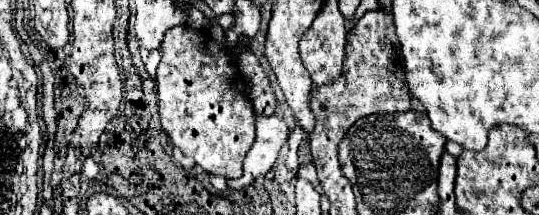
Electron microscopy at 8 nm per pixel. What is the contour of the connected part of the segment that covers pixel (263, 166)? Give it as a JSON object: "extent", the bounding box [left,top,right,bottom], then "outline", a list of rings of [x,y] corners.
{"extent":[227,117,289,191],"outline":[[[257,117],[257,139],[253,147],[249,149],[249,155],[245,157],[243,165],[243,177],[227,181],[227,189],[241,191],[249,187],[257,177],[265,177],[279,155],[279,149],[289,139],[289,127],[279,117]]]}

